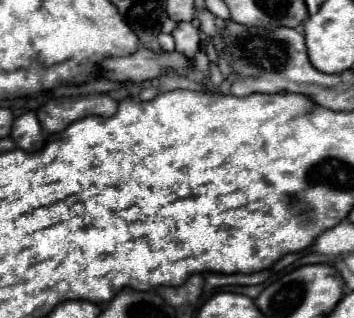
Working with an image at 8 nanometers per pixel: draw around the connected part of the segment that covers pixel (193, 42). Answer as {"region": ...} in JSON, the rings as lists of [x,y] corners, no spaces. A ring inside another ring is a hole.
{"region":[[[180,22],[174,32],[174,42],[176,42],[176,52],[188,56],[188,58],[194,58],[198,48],[200,48],[200,36],[198,36],[198,30],[190,24],[190,22]]]}

